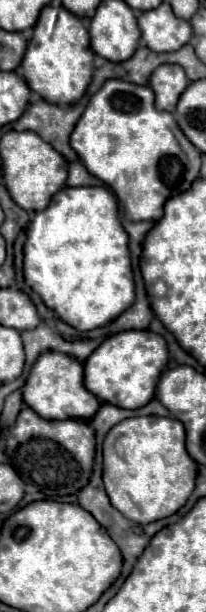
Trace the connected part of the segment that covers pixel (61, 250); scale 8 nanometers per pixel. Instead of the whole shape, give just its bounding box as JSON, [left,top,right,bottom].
[23,186,135,332]

